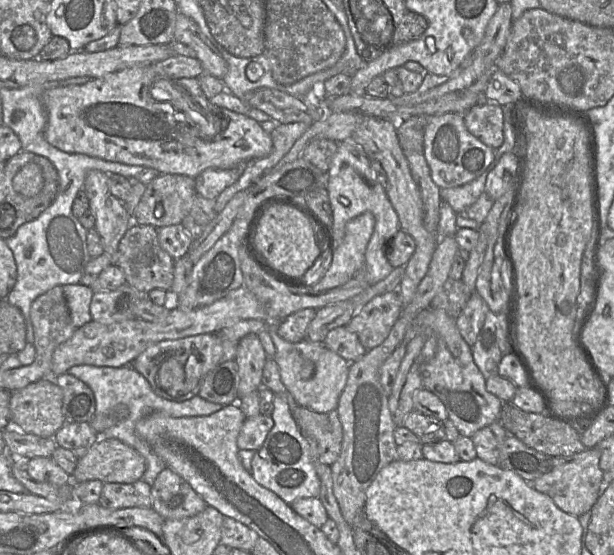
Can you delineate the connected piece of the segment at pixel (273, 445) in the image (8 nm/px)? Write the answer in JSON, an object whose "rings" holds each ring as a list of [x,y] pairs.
{"rings":[[[274,394],[271,417],[274,425],[262,447],[254,454],[251,475],[258,484],[274,492],[289,505],[298,498],[318,497],[320,480],[310,460],[308,440],[292,417],[288,402],[279,394]]]}

